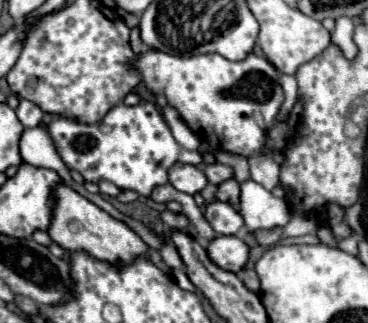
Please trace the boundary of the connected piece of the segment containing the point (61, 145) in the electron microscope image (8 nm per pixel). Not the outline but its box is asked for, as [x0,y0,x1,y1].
[46,102,202,196]

